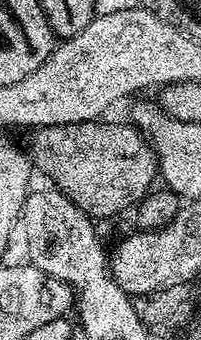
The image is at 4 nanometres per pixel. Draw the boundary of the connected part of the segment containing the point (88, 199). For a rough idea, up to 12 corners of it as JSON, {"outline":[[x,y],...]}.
{"outline":[[131,123],[31,133],[33,169],[91,218],[116,216],[158,180]]}

